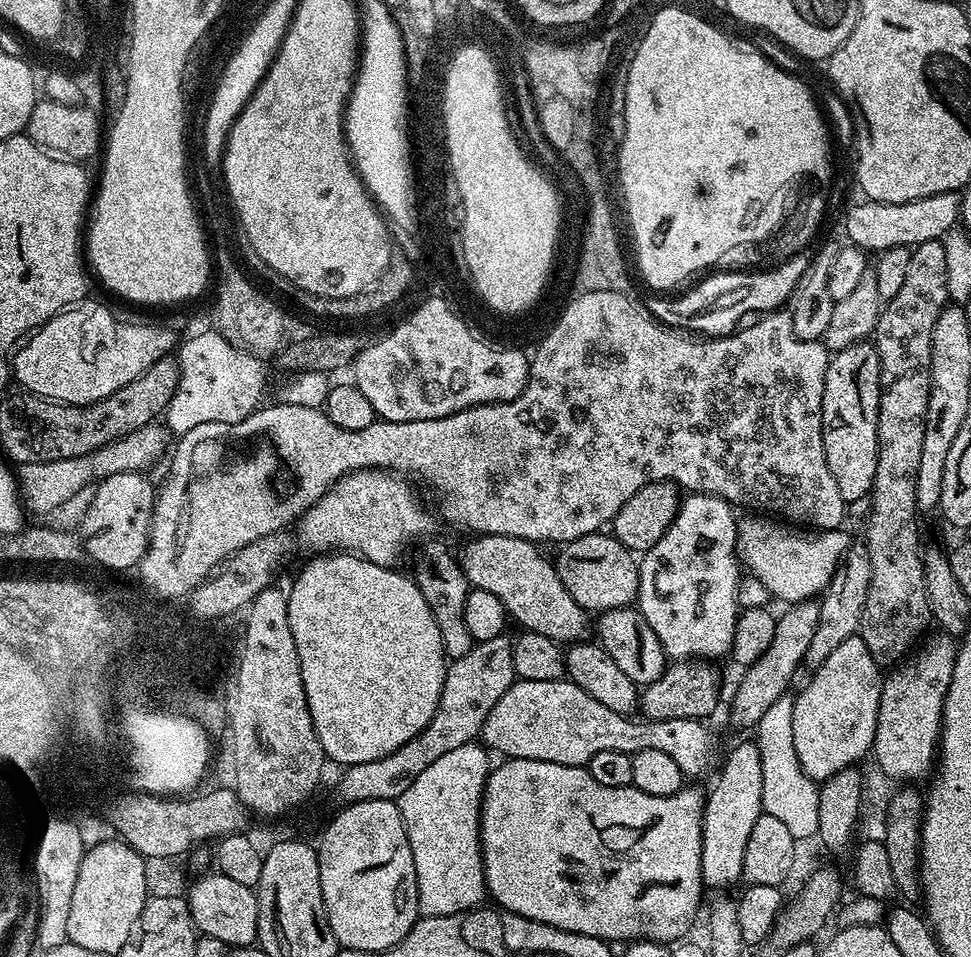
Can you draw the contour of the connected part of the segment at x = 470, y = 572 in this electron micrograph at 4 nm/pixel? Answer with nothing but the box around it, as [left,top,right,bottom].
[459,534,590,646]

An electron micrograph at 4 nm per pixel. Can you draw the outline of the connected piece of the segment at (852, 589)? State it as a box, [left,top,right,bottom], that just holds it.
[804,546,870,666]

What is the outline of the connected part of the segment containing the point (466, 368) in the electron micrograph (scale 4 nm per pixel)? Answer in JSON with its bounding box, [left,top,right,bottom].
[354,302,529,422]

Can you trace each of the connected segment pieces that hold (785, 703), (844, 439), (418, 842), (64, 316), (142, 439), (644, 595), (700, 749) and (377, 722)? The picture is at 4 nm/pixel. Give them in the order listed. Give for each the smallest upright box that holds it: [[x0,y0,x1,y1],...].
[[754,693,819,842],[822,340,880,502],[399,742,490,917],[10,299,172,404],[18,422,170,512],[636,494,742,661],[482,678,716,777],[287,552,446,766]]

